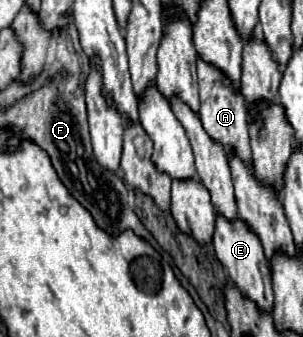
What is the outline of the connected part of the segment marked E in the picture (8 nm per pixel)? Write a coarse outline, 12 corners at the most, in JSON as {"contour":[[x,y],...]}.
{"contour":[[217,215],[213,245],[229,279],[273,307],[261,239],[239,217]]}

